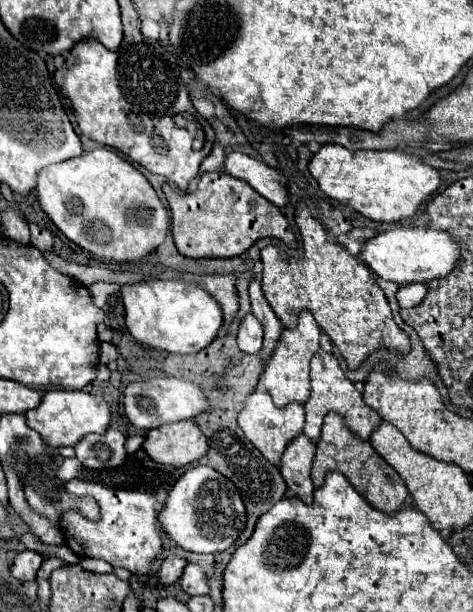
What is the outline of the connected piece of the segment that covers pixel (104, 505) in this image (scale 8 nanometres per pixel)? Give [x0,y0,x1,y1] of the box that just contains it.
[60,479,162,575]

